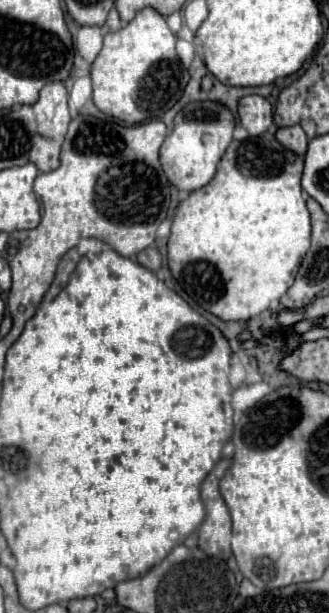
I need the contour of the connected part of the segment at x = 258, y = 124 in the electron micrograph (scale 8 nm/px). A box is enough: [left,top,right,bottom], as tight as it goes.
[238,95,274,135]

